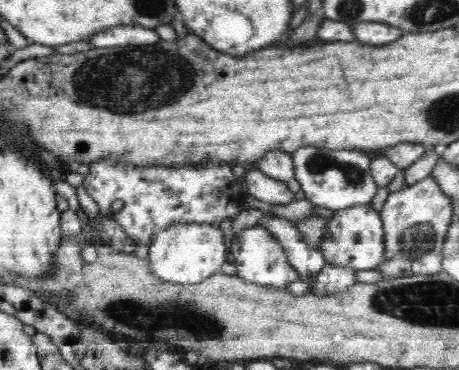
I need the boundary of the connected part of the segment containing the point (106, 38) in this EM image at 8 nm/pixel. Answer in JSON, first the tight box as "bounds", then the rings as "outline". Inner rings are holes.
{"bounds":[91,26,159,48],"outline":[[[117,26],[107,32],[101,32],[91,38],[94,48],[111,48],[111,46],[145,45],[159,42],[156,30],[145,26]]]}

